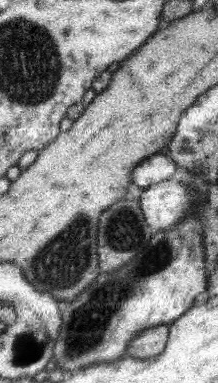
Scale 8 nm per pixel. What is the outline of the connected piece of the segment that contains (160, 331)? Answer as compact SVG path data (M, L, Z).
M156 326L146 331L138 332L125 349L125 356L134 359L150 359L158 357L165 349L168 341L168 326Z

